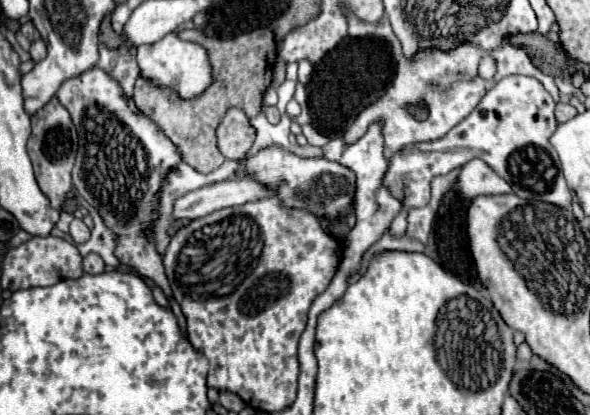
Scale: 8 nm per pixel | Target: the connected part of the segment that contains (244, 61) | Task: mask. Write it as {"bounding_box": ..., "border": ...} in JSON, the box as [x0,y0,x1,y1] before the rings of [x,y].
{"bounding_box":[132,28,276,174],"border":[[[190,28],[184,30],[182,38],[206,48],[212,68],[212,84],[200,96],[184,100],[178,96],[176,90],[166,86],[154,86],[152,80],[138,76],[132,98],[138,104],[140,112],[150,116],[170,136],[170,140],[174,140],[174,144],[184,156],[184,162],[194,166],[198,172],[206,174],[216,170],[224,162],[224,156],[220,154],[216,144],[216,128],[224,118],[226,110],[240,108],[248,118],[254,118],[262,112],[262,96],[272,80],[276,42],[274,32],[270,28],[254,30],[232,40],[206,38],[200,30]]]}

